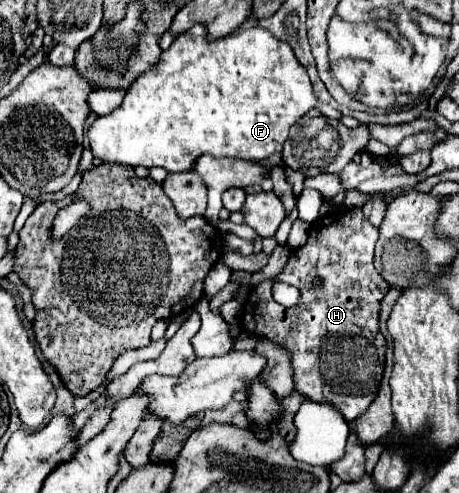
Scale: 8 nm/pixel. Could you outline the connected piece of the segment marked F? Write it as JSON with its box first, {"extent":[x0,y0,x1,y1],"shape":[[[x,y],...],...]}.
{"extent":[88,24,340,172],"shape":[[[198,24],[178,36],[170,50],[162,52],[160,64],[154,70],[148,70],[132,82],[118,110],[94,120],[88,130],[88,138],[94,158],[100,158],[102,164],[146,168],[162,166],[168,172],[186,172],[202,154],[212,154],[218,158],[230,156],[244,160],[264,160],[270,154],[280,152],[292,124],[310,108],[320,108],[324,116],[340,120],[339,111],[329,105],[318,104],[306,68],[296,60],[292,48],[286,42],[258,26],[208,42],[206,28]]]}

